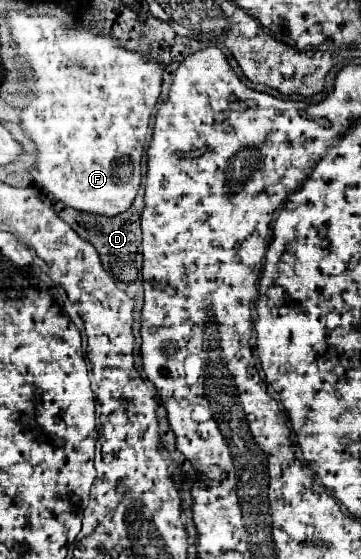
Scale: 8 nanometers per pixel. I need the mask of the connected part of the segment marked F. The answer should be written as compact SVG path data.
M42 16L42 18L30 18L24 20L24 24L20 24L20 32L16 32L16 40L18 44L18 54L20 58L30 62L30 68L34 72L34 92L38 94L38 98L34 98L28 106L24 106L24 130L28 132L28 136L38 144L38 160L36 164L30 168L32 176L48 188L48 192L52 192L58 200L62 200L64 204L76 208L76 210L84 210L84 212L92 212L92 214L104 214L104 216L116 216L120 212L124 212L126 208L130 208L138 186L140 186L140 160L144 154L144 146L146 146L146 134L148 134L148 124L150 124L150 116L158 106L158 98L160 98L160 84L162 84L162 66L146 56L140 56L136 52L128 52L122 46L118 46L112 38L92 32L92 30L84 30L84 32L76 32L76 30L64 30L64 24L60 20Z

